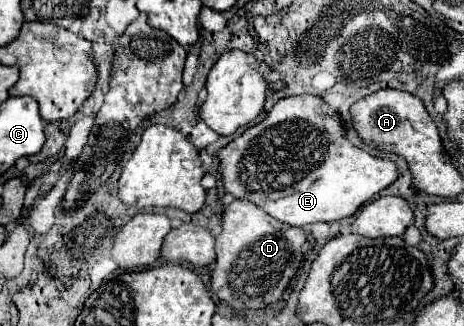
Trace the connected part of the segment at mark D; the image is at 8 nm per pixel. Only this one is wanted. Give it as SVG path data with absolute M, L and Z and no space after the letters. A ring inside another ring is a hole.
M235 200L231 202L221 218L223 232L217 236L215 242L215 268L211 272L211 288L217 294L219 300L227 302L233 310L257 310L265 308L271 302L277 302L287 288L289 280L295 276L297 268L303 262L303 246L307 242L307 234L303 228L295 228L289 224L281 224L279 220L271 218L267 212L263 212L259 206L255 206L251 200Z

